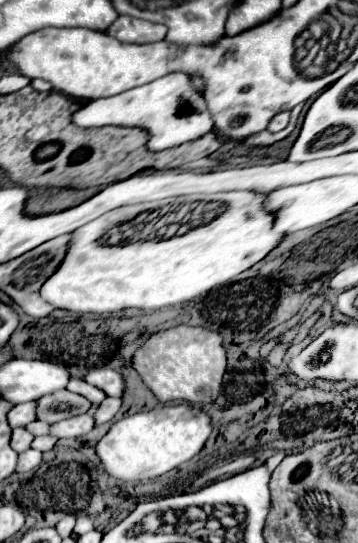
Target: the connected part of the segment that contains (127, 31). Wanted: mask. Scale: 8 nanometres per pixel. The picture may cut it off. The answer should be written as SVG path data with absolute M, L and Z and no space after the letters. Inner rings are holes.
M118 16L116 22L106 30L106 34L118 38L120 42L146 44L164 40L168 28L164 24L154 24L148 20L138 20L132 16Z

